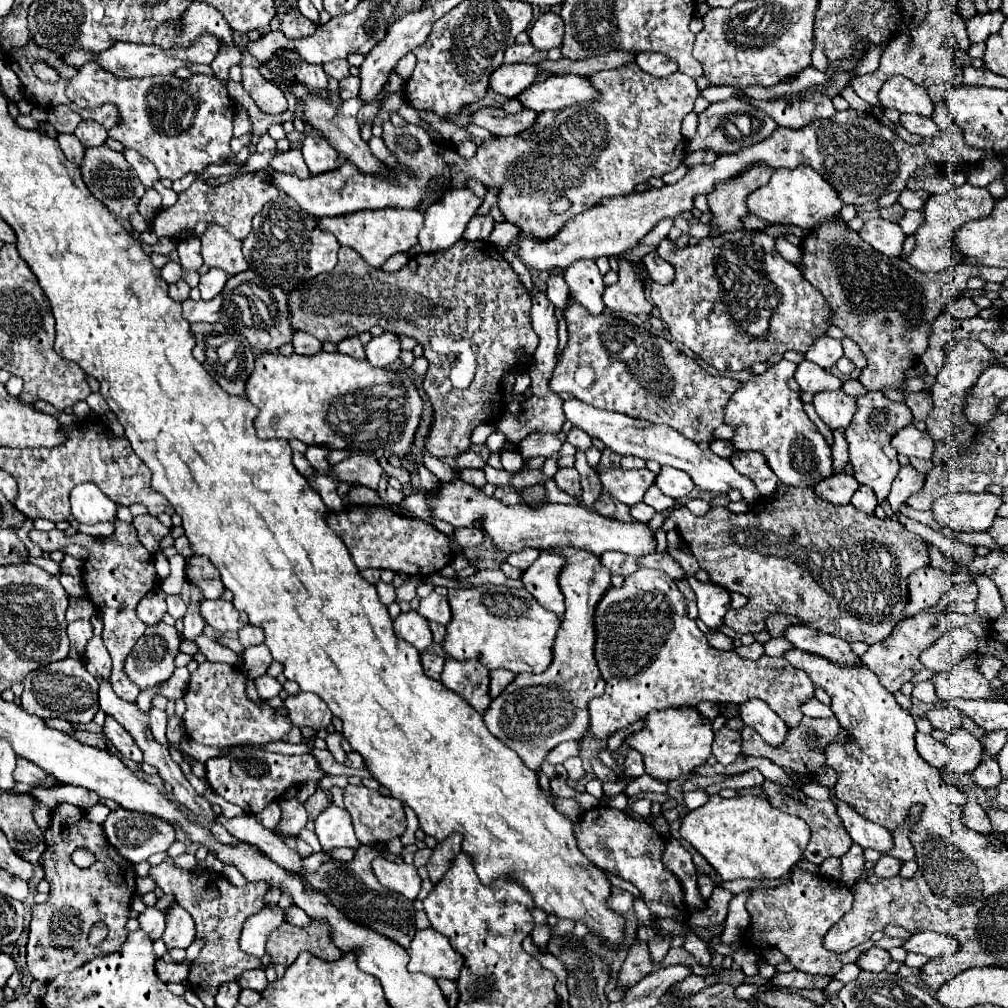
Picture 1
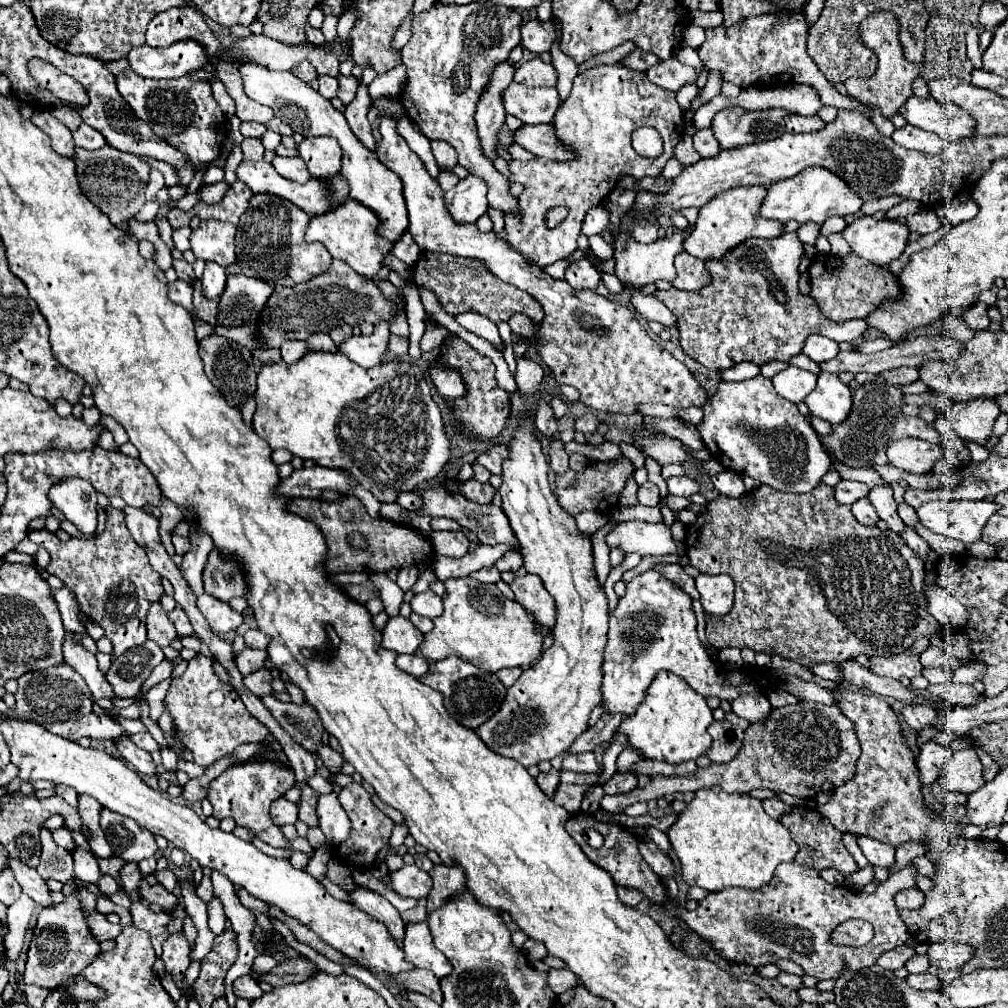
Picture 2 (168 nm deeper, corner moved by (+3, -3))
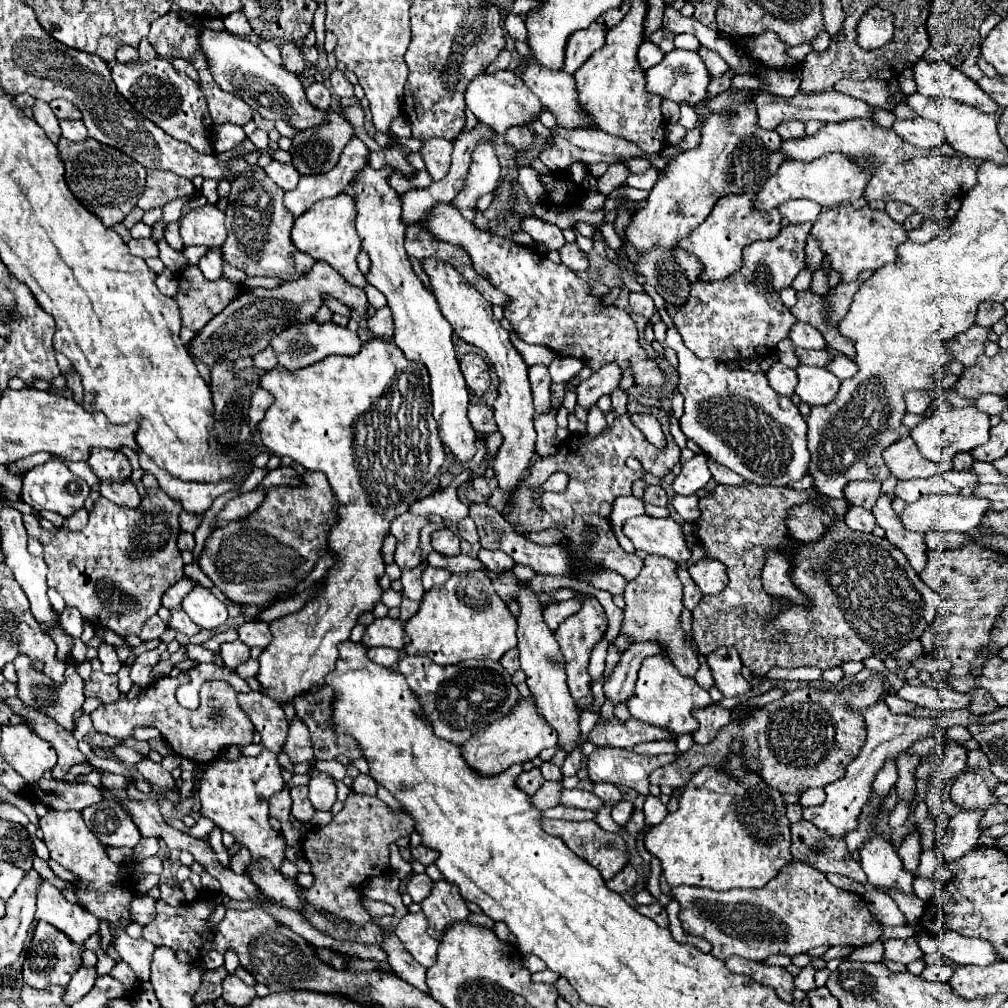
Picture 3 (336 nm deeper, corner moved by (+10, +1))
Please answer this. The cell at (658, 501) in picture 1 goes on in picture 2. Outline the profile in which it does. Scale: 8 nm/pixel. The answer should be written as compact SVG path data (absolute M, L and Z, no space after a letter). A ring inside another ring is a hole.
M666 496L662 502L664 502L670 510L674 510L674 512L684 510L686 506L690 506L690 500L688 500L688 498L678 498L678 496Z

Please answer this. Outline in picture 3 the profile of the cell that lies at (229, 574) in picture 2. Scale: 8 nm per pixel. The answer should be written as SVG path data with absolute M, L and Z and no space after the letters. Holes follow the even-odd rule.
M303 472L301 486L275 486L267 490L263 504L243 520L229 522L211 532L205 542L199 568L213 580L213 584L239 606L267 606L281 594L291 592L303 578L309 576L317 560L325 554L327 532L335 522L337 502L321 472Z

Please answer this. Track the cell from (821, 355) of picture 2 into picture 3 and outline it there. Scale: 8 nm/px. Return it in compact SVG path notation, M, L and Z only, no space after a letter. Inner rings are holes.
M795 322L791 332L789 332L789 338L793 340L795 346L801 346L801 348L821 350L825 346L823 334L817 328L813 328L811 324L805 324L805 322Z

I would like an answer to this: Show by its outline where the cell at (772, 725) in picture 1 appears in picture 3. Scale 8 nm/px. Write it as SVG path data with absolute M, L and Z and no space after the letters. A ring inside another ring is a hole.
M717 648L707 654L707 664L713 672L717 688L725 696L741 696L751 690L751 684L741 676L741 660L735 648Z

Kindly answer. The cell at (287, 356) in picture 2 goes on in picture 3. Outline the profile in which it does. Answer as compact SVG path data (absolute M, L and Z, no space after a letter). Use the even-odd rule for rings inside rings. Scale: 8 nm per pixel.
M265 348L263 352L259 352L257 356L253 356L253 366L267 372L271 368L277 366L277 356L273 356L273 350L271 348Z

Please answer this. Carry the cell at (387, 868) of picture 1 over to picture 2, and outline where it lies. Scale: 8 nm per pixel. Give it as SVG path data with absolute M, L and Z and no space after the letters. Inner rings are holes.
M416 864L402 866L400 870L390 872L390 888L400 896L422 898L422 896L428 896L430 886L432 886L432 880L428 872L420 870Z

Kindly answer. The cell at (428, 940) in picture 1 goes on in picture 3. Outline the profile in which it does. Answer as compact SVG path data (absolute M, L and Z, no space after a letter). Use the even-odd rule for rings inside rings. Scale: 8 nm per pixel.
M407 912L401 918L399 926L395 928L395 936L405 944L405 948L413 954L413 958L421 962L421 966L431 968L435 964L439 942L427 934L427 918L423 912L419 914Z

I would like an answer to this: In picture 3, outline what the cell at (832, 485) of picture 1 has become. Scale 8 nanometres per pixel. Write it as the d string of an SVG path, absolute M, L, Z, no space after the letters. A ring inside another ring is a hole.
M871 480L871 482L853 482L849 488L845 488L845 498L853 506L863 506L865 510L873 510L877 498L879 498L879 488L881 482Z

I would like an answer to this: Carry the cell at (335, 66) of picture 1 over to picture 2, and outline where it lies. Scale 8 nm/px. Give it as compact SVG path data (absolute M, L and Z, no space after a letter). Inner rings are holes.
M318 76L318 92L332 100L336 96L336 90L338 90L338 78L332 78L332 76Z

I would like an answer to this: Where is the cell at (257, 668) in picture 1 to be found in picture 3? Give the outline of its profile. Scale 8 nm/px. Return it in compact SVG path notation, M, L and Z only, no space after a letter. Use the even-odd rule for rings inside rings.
M241 640L223 642L219 652L221 652L221 658L225 660L225 664L229 668L237 668L239 664L243 664L249 658L249 648L245 644L241 644Z

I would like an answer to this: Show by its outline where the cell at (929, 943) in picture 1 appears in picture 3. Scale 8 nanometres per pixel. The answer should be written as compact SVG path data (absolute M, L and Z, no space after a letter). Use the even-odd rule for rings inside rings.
M945 932L941 936L941 954L959 966L965 966L965 964L989 966L1001 960L993 944L989 944L987 940L967 938L957 932Z

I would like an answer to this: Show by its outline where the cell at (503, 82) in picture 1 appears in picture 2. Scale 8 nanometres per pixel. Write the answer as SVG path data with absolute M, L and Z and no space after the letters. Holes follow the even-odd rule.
M540 58L522 62L514 74L514 82L524 86L556 86L556 80L558 80L558 74L554 66L542 62Z

